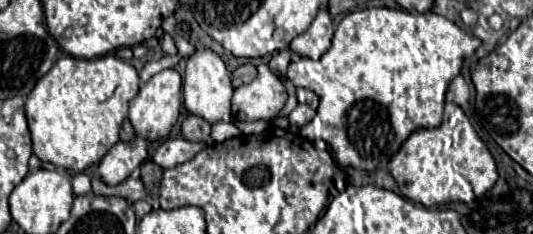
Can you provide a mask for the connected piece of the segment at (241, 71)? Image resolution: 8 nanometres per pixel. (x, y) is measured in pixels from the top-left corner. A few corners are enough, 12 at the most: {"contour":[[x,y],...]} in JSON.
{"contour":[[255,65],[239,67],[233,73],[233,87],[249,83],[255,77]]}

